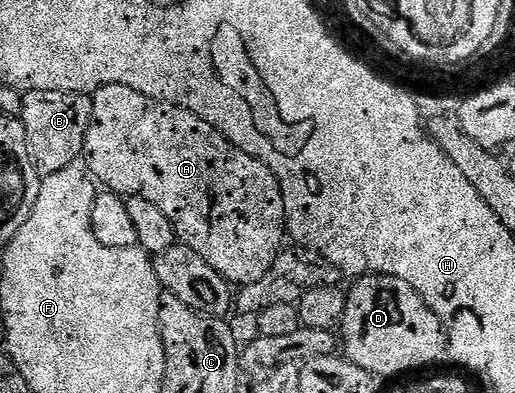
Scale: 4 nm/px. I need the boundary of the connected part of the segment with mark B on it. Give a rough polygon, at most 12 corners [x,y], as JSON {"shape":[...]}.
{"shape":[[22,94],[21,120],[40,174],[84,156],[91,97]]}

